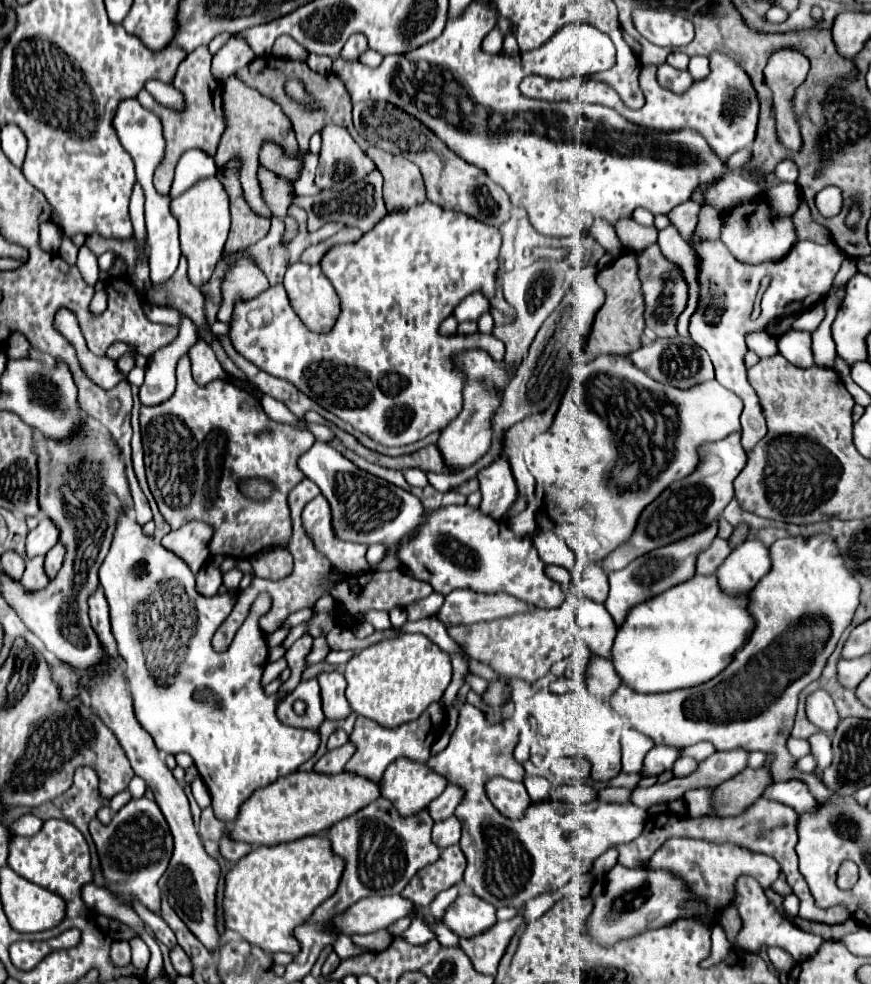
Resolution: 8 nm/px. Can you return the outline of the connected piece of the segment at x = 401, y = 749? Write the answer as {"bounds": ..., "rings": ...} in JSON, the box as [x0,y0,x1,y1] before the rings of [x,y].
{"bounds":[345,702,445,782],"rings":[[[437,702],[431,704],[417,720],[401,724],[397,728],[383,728],[375,720],[357,716],[353,732],[349,736],[349,742],[355,746],[355,754],[345,764],[345,772],[363,776],[371,782],[379,782],[379,778],[383,776],[383,770],[399,758],[409,758],[413,762],[427,762],[427,758],[431,756],[429,748],[431,748],[431,742],[433,742],[435,730],[437,730],[435,724],[443,724],[443,720],[445,720],[443,708]]]}

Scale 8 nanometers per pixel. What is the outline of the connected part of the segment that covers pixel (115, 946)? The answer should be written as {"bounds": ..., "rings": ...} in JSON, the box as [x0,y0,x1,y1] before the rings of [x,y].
{"bounds":[111,940,131,966],"rings":[[[115,940],[111,944],[111,962],[115,966],[127,966],[131,962],[131,950],[125,940]]]}

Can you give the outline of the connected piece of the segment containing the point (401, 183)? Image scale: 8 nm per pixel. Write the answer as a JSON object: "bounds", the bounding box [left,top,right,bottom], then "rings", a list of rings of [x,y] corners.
{"bounds":[353,126,425,212],"rings":[[[353,126],[353,138],[363,148],[363,152],[367,152],[367,156],[375,162],[377,170],[383,174],[383,180],[385,180],[383,182],[383,200],[385,200],[387,212],[407,210],[425,200],[423,178],[419,174],[419,168],[413,162],[407,162],[401,156],[383,152],[367,144],[355,132],[355,126]]]}

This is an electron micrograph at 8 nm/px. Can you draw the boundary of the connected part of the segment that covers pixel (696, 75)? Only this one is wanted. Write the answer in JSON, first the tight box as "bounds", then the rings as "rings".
{"bounds":[689,56,709,80],"rings":[[[693,56],[689,60],[689,72],[693,76],[693,80],[703,80],[709,76],[709,58],[705,56]]]}

